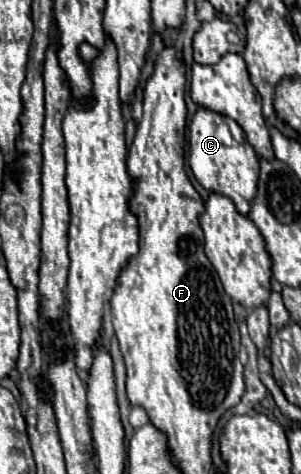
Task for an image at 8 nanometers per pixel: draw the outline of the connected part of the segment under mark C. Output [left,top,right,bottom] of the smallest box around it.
[189,106,259,216]

